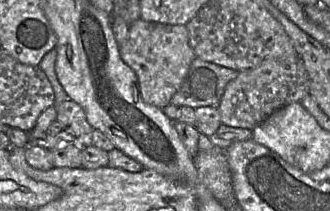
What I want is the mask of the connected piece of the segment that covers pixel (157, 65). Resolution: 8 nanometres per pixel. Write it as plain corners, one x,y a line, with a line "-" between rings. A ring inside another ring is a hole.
138,19
130,24
120,56
136,74
139,94
147,104
163,109
183,84
195,53
185,25
170,25

